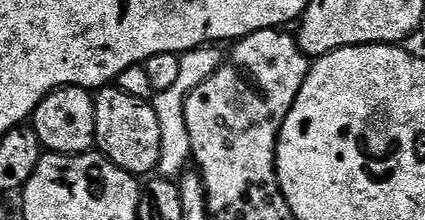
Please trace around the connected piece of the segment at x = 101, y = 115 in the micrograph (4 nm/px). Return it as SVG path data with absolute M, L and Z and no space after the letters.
M108 85L94 92L95 147L113 165L136 177L147 177L161 161L161 121L148 100L129 97L118 85Z

